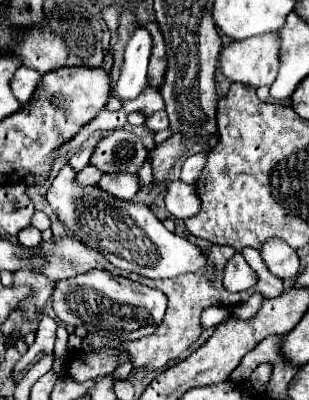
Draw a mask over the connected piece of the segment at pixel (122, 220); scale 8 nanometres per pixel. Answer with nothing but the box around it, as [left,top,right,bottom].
[47,164,215,280]

